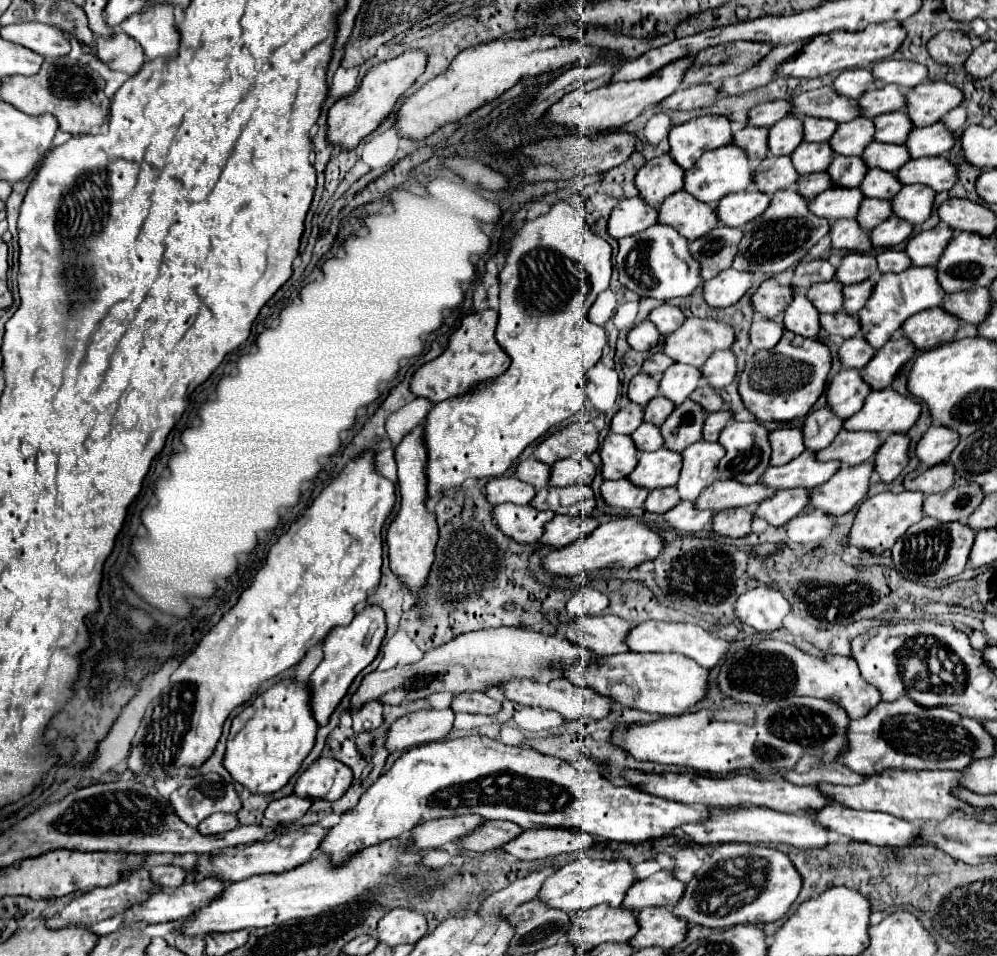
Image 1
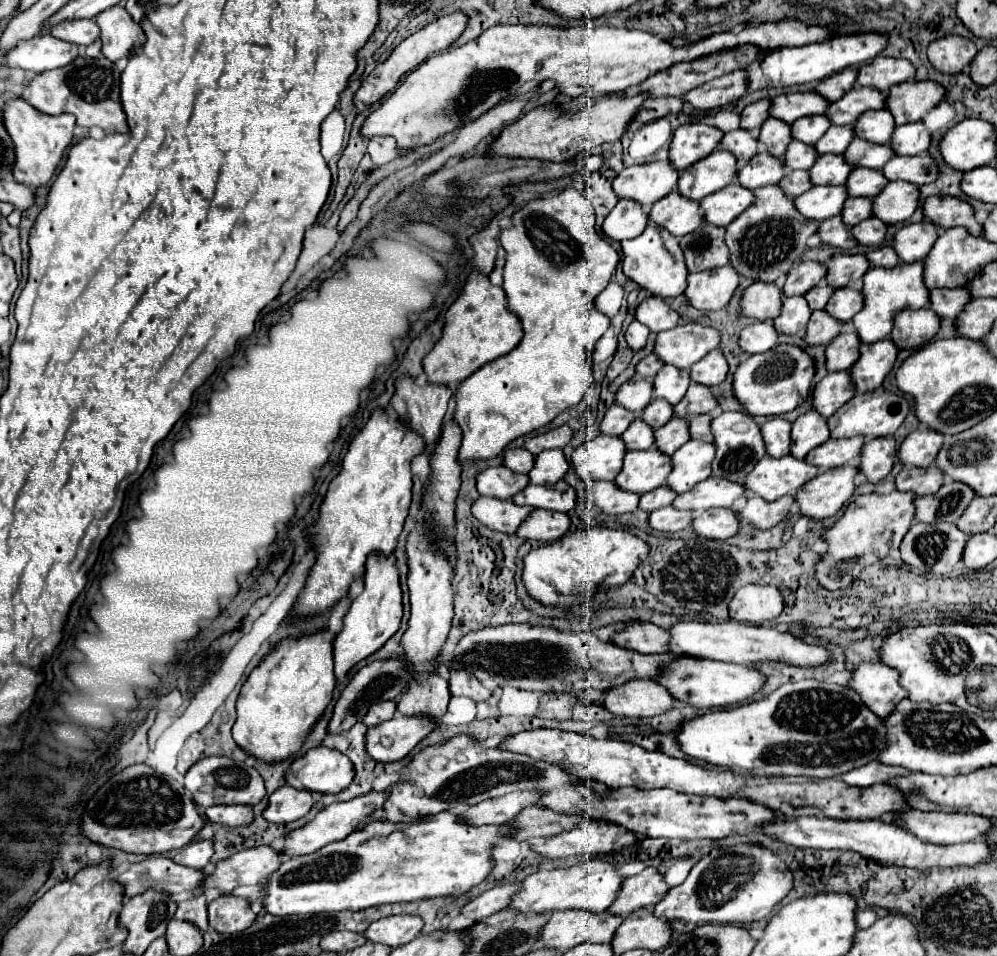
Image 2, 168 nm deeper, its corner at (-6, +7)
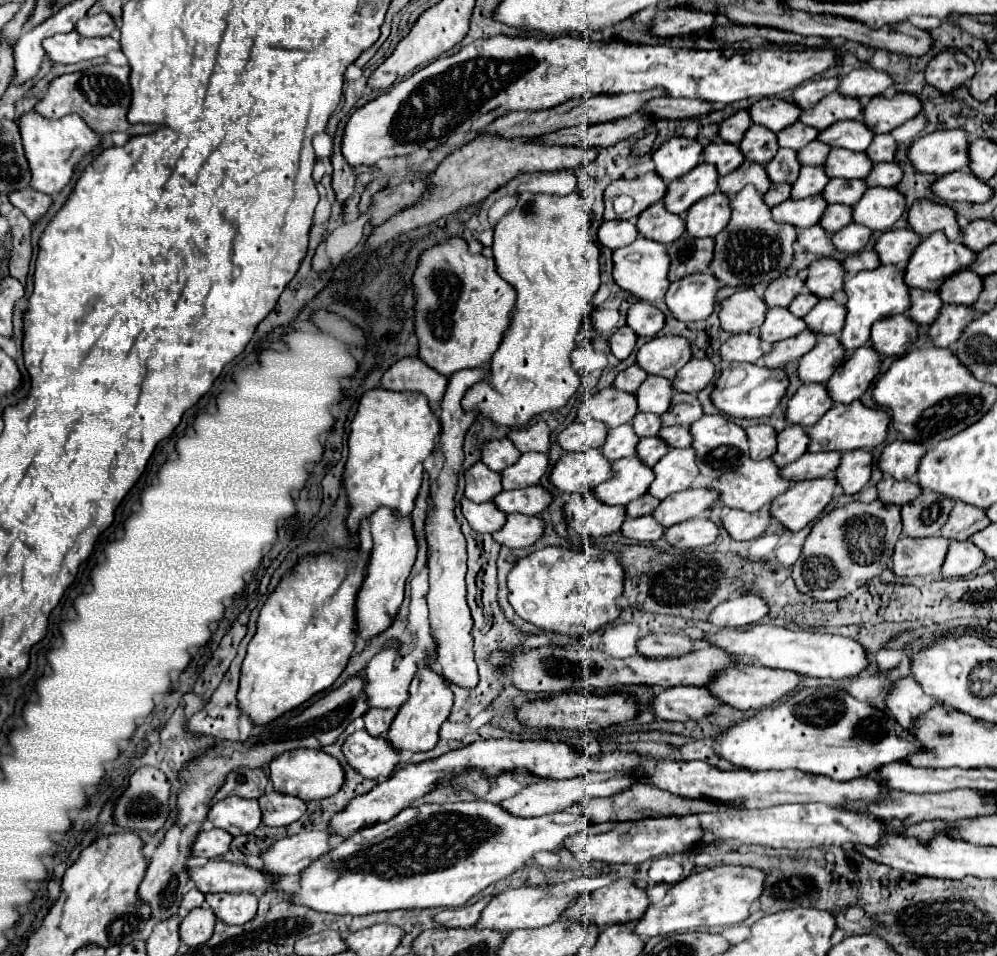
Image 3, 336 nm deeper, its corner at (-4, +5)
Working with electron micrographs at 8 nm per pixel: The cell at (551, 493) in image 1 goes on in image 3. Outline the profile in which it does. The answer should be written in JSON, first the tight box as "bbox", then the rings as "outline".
{"bbox":[491,486,551,516],"outline":[[[529,486],[529,488],[521,488],[521,490],[499,492],[497,496],[493,496],[491,502],[505,514],[537,516],[539,512],[543,512],[549,506],[551,496],[541,486]]]}

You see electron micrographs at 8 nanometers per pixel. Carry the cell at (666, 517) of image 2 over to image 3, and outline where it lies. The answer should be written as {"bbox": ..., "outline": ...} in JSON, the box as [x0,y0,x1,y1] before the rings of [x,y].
{"bbox":[619,516,665,542],"outline":[[[639,516],[639,518],[627,518],[625,524],[619,528],[621,536],[631,538],[635,542],[655,542],[663,536],[665,528],[653,520],[653,516]]]}

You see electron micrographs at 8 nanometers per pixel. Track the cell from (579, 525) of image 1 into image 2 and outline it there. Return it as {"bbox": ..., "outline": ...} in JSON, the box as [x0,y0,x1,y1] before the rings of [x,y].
{"bbox":[517,510,571,542],"outline":[[[533,510],[533,514],[519,526],[517,536],[525,540],[555,542],[571,528],[571,518],[563,512]]]}

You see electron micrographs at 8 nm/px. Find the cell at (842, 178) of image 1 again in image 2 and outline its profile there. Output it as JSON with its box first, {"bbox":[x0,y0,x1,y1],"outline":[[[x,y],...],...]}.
{"bbox":[809,154,851,184],"outline":[[[823,154],[809,170],[813,184],[845,184],[851,174],[851,166],[839,154]]]}

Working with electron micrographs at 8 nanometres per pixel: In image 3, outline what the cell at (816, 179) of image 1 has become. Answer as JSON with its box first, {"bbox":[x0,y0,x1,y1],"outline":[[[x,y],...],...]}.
{"bbox":[763,184,791,208],"outline":[[[777,184],[777,186],[769,188],[769,192],[763,196],[763,200],[765,200],[765,204],[769,208],[773,208],[773,206],[785,202],[789,198],[789,194],[791,194],[791,186],[789,184]]]}

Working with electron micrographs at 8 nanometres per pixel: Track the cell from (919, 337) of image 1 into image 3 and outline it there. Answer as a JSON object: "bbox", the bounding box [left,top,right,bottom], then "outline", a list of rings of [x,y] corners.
{"bbox":[869,314,917,356],"outline":[[[897,314],[873,324],[869,344],[881,356],[901,356],[911,348],[907,344],[913,344],[915,338],[917,326],[905,314]]]}

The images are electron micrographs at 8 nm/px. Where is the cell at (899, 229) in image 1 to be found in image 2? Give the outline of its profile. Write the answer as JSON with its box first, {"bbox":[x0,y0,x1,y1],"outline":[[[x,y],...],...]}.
{"bbox":[851,218,887,246],"outline":[[[867,218],[865,222],[859,222],[857,226],[851,228],[851,234],[855,236],[855,240],[859,244],[865,244],[865,246],[879,246],[883,244],[885,240],[885,234],[887,234],[887,224],[885,222],[879,222],[879,218]]]}

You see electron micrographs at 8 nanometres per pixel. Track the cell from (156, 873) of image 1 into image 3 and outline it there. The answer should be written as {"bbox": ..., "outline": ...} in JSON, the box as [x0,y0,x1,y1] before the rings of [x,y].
{"bbox":[193,828,233,858],"outline":[[[211,828],[201,832],[193,844],[193,856],[203,856],[203,858],[217,858],[223,856],[229,850],[233,836],[221,828]]]}

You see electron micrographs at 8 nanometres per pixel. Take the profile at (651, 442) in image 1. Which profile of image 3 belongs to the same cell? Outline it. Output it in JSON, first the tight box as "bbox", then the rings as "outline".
{"bbox":[601,424,639,462],"outline":[[[623,424],[621,428],[613,428],[609,434],[607,434],[607,440],[601,448],[601,454],[609,460],[609,462],[615,462],[619,458],[629,458],[629,456],[635,456],[635,448],[637,448],[637,442],[639,442],[639,436],[633,432],[631,424]]]}

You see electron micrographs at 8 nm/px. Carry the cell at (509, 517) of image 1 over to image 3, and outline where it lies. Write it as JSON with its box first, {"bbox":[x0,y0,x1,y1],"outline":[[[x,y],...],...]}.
{"bbox":[461,498,507,532],"outline":[[[467,498],[461,500],[461,510],[463,516],[467,518],[469,526],[475,532],[495,532],[501,528],[501,524],[505,524],[507,516],[501,514],[501,510],[493,504],[493,502],[483,502],[483,504],[475,504]]]}

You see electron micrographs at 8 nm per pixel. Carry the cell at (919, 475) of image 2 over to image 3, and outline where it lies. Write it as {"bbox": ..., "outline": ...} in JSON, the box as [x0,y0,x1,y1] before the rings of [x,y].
{"bbox":[877,480,921,506],"outline":[[[881,480],[877,484],[877,494],[879,494],[879,500],[883,504],[897,504],[897,506],[903,506],[911,500],[915,500],[919,494],[921,494],[921,488],[909,480],[903,480],[903,482],[897,482],[897,480]]]}

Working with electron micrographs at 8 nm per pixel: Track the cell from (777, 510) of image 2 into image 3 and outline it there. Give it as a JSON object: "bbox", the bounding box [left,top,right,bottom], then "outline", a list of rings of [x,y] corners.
{"bbox":[721,506,771,540],"outline":[[[769,506],[761,508],[761,512],[741,512],[741,510],[727,510],[721,518],[723,528],[733,540],[753,540],[763,534],[767,524],[771,522]]]}

